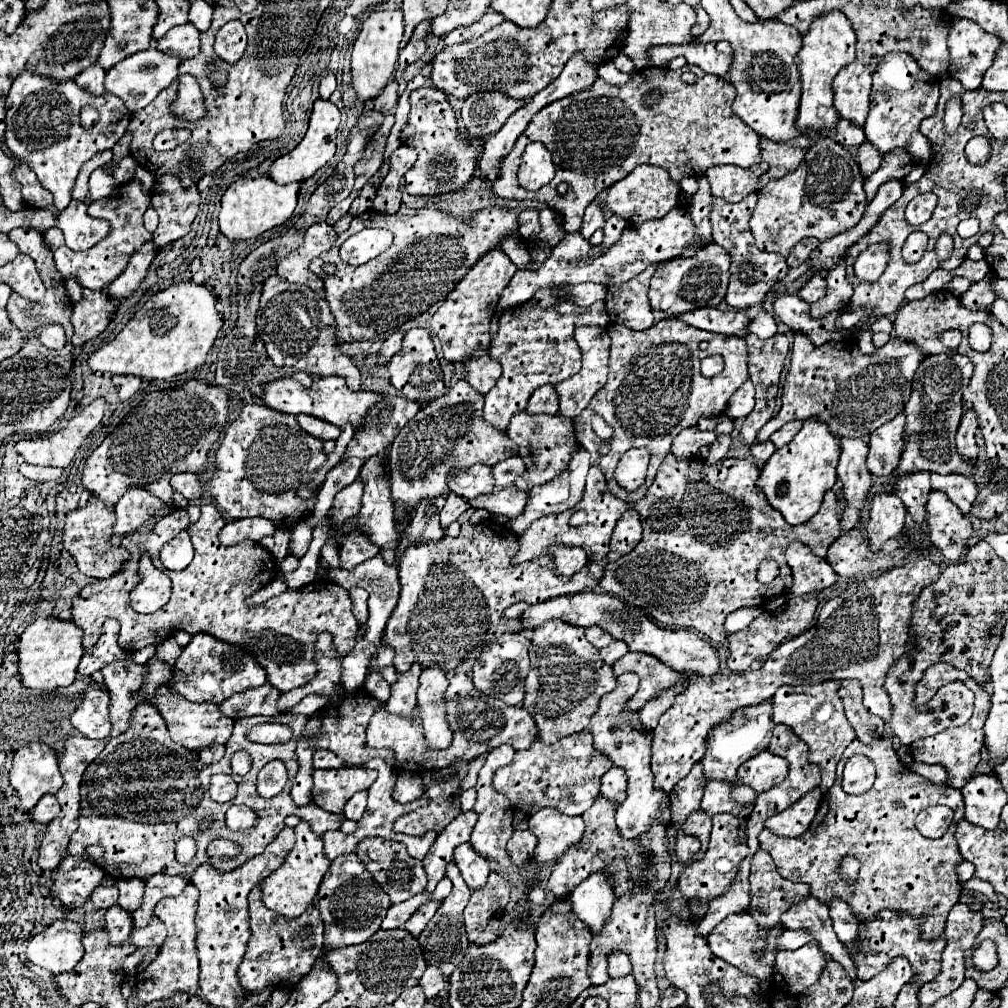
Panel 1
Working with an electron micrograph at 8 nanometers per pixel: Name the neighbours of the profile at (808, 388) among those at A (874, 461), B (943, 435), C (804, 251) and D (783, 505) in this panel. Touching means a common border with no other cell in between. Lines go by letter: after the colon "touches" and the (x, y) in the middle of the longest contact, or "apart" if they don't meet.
A: touches (883, 424)
B: touches (911, 383)
C: apart
D: touches (825, 423)

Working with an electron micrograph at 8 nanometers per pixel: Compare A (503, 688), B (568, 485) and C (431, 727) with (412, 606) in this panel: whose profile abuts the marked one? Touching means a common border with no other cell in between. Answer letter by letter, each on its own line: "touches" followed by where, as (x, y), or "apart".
A: touches (487, 644)
B: touches (511, 530)
C: touches (437, 666)

